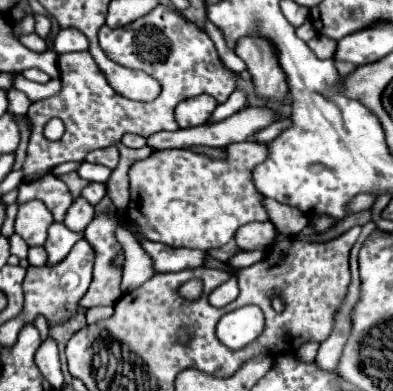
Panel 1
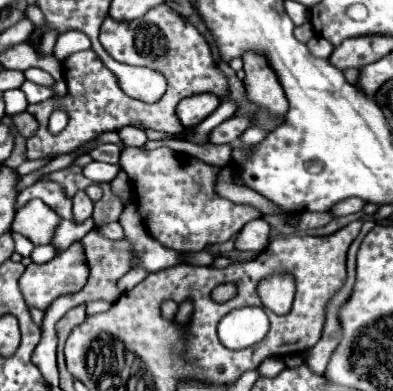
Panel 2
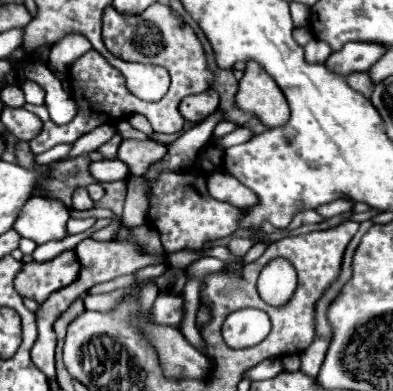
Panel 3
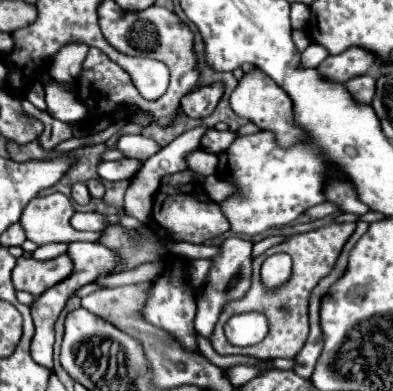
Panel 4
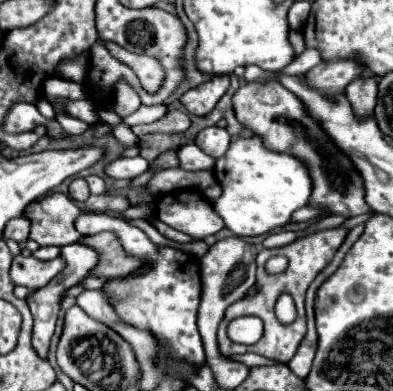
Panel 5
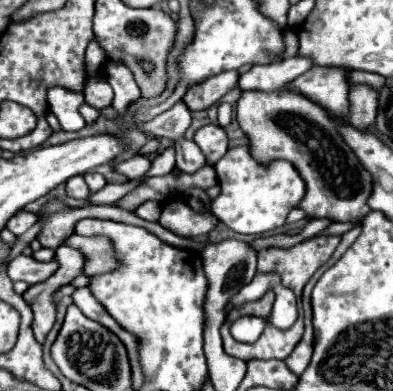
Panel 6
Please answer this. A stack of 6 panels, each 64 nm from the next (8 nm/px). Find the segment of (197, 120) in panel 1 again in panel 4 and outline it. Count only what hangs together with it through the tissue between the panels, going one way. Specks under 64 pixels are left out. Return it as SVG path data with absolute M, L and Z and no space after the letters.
M222 84L202 86L196 92L190 92L182 100L182 110L190 118L206 118L214 112L218 100L222 98Z

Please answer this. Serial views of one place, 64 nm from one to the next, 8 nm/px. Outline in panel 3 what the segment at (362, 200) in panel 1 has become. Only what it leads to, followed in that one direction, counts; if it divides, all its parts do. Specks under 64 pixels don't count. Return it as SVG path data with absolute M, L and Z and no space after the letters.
M336 200L336 202L330 202L330 204L318 208L318 214L322 214L324 218L332 218L332 216L338 216L338 214L344 214L344 212L352 212L352 202Z

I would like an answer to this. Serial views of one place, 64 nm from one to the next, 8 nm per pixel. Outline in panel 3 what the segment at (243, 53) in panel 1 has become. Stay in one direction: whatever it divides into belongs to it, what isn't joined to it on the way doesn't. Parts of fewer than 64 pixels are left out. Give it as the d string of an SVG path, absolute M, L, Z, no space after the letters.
M254 60L246 62L236 102L242 110L256 114L270 128L282 126L290 118L286 96L272 80L272 76L268 76L268 72L264 72L264 68L260 68L260 64Z

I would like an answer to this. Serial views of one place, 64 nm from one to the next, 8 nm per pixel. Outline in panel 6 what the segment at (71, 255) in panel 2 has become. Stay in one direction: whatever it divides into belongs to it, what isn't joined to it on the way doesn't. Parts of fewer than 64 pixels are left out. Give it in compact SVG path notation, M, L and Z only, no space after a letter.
M16 256L10 264L8 264L8 276L12 282L26 282L28 286L34 286L34 284L40 284L44 280L48 280L48 276L52 276L58 268L58 262L56 260L50 260L50 262L38 262L34 260L32 256Z

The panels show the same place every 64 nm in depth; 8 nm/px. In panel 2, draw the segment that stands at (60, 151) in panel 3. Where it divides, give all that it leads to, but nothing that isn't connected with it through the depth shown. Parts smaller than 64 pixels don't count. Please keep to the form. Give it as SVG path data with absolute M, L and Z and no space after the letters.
M42 158L38 160L26 160L21 166L19 166L15 171L16 174L19 176L24 176L26 174L29 174L30 172L40 169L43 166L45 166L48 162L50 162L53 158Z

